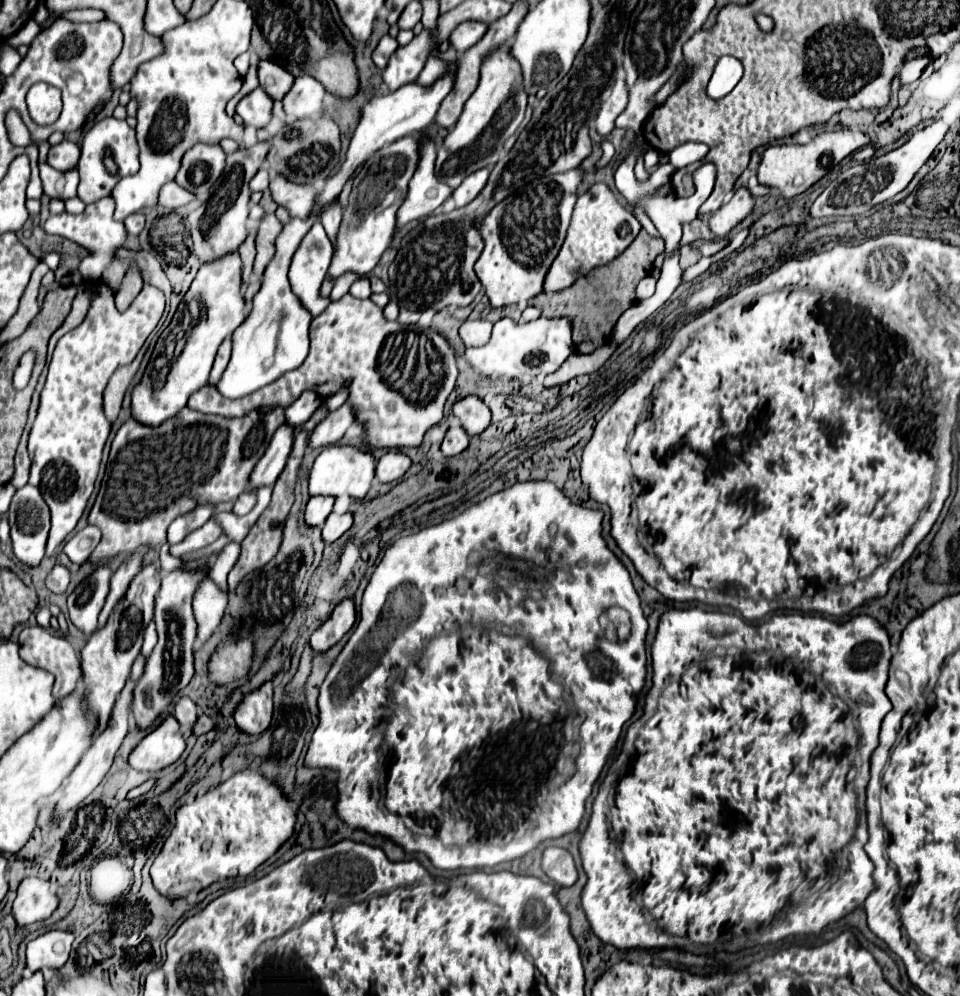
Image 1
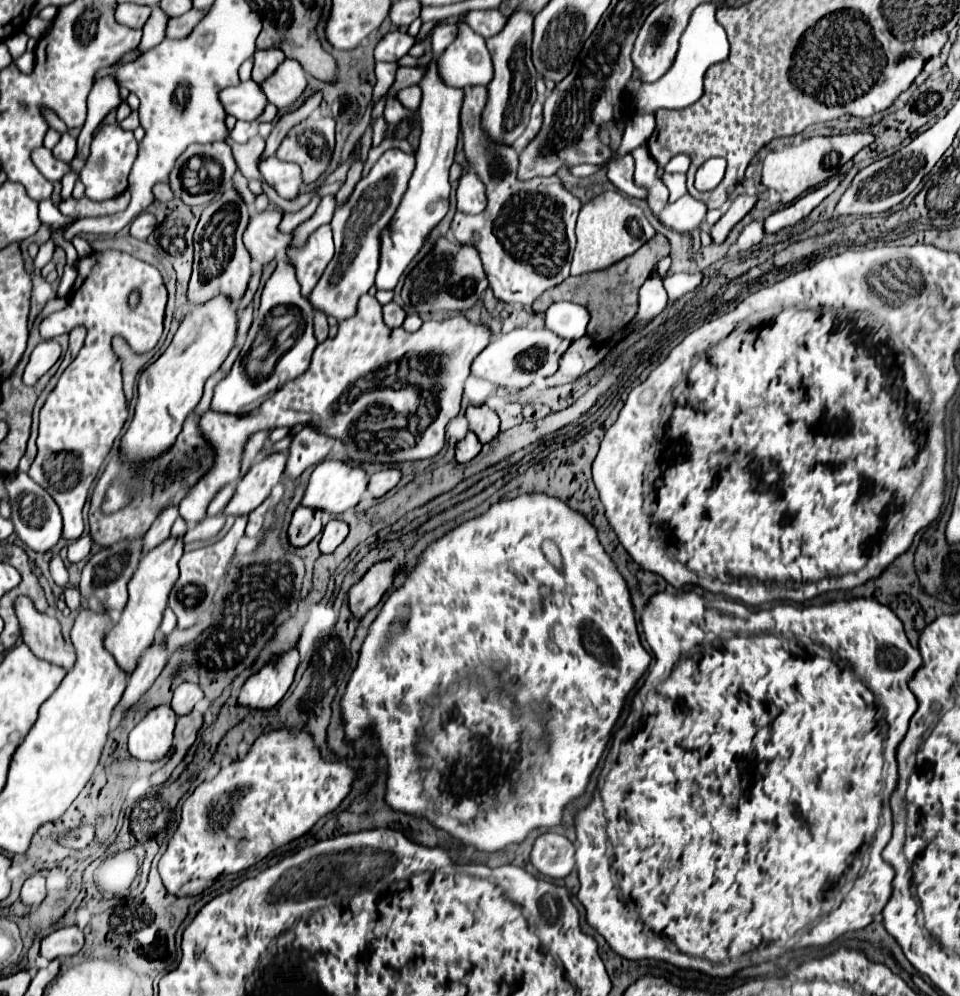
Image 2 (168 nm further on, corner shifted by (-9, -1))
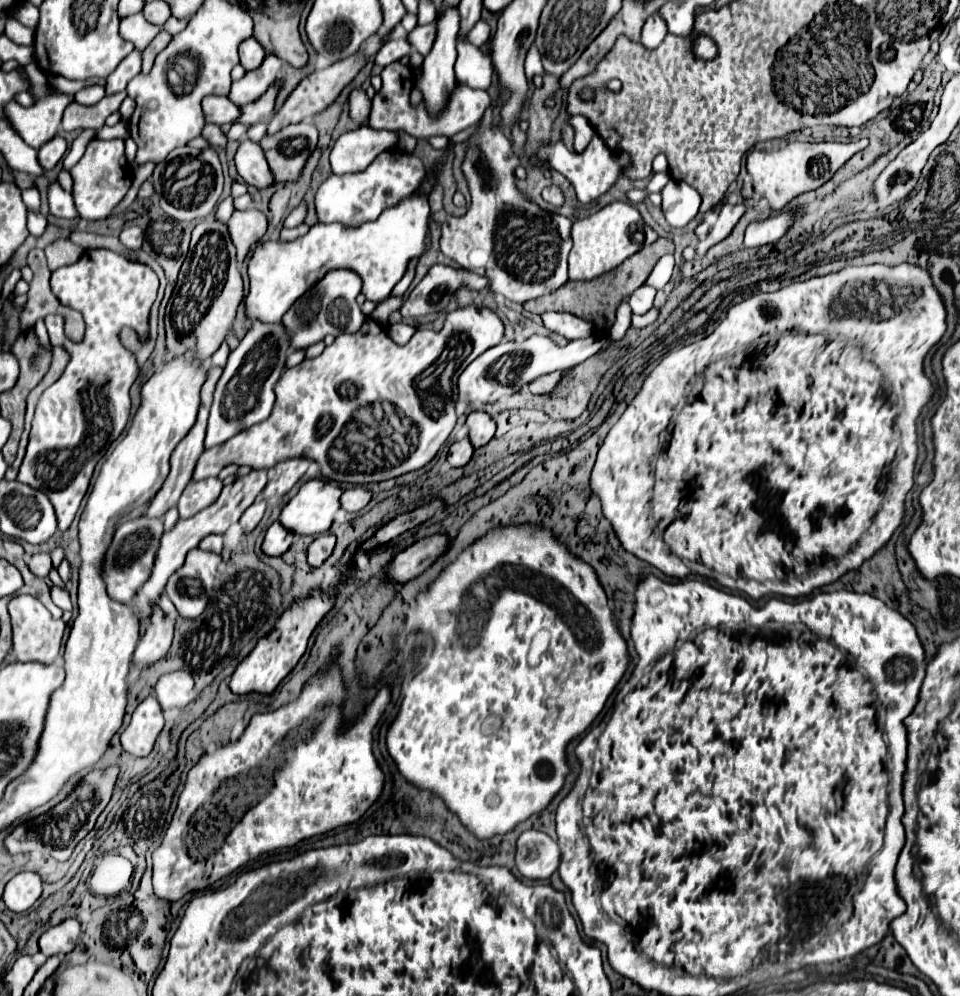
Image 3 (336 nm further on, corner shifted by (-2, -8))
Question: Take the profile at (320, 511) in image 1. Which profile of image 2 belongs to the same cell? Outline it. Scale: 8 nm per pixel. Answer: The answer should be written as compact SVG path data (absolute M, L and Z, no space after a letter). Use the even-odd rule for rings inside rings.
M297 507L291 515L291 523L287 529L287 541L291 547L307 545L321 531L321 515L323 511Z

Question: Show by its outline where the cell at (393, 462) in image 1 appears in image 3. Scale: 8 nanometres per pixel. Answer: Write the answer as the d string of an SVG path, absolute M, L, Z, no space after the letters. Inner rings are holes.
M352 486L342 494L342 508L348 512L360 512L372 500L372 492L364 486Z

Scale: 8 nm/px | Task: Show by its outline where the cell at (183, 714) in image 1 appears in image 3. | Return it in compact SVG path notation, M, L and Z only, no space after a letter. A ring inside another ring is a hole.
M172 672L172 674L160 676L156 684L156 694L164 710L184 708L190 702L194 702L198 696L194 690L194 680L188 672Z

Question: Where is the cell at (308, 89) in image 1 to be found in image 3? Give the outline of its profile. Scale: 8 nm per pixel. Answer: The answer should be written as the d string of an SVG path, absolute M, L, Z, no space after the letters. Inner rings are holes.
M268 54L260 68L256 68L254 72L246 72L242 80L232 82L232 90L228 94L230 100L234 100L240 106L260 100L268 92L268 88L274 86L274 82L278 80L282 64L284 62L278 56Z

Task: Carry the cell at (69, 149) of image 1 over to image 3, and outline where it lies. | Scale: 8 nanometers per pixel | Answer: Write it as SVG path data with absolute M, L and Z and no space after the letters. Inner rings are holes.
M54 136L38 150L38 160L44 170L52 170L64 158L64 154L66 154L66 140L60 136Z

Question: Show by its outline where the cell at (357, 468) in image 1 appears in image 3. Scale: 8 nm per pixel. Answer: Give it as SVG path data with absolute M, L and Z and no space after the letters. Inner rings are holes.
M314 478L300 486L300 492L284 506L280 522L294 534L324 534L340 510L342 488L330 480Z

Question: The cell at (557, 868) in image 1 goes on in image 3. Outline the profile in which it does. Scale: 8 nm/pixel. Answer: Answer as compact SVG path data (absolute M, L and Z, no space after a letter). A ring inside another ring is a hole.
M526 830L520 834L516 848L516 866L524 878L546 880L558 870L560 860L560 846L548 834L538 830Z

